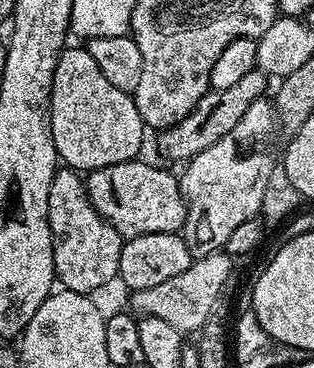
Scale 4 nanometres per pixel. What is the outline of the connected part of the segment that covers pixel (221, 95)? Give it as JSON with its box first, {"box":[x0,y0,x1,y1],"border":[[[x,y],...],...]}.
{"box":[157,68,268,163],"border":[[[256,68],[248,71],[248,75],[240,78],[233,87],[211,89],[209,93],[203,95],[200,103],[196,103],[196,107],[187,117],[177,121],[171,129],[161,130],[157,134],[159,151],[168,160],[179,161],[179,163],[185,163],[191,157],[200,155],[200,151],[204,151],[208,147],[212,147],[212,143],[224,139],[224,135],[228,135],[228,131],[232,131],[232,127],[236,127],[236,123],[240,123],[244,111],[248,111],[248,107],[252,107],[252,103],[261,101],[267,96],[266,84],[268,84],[266,74]]]}

